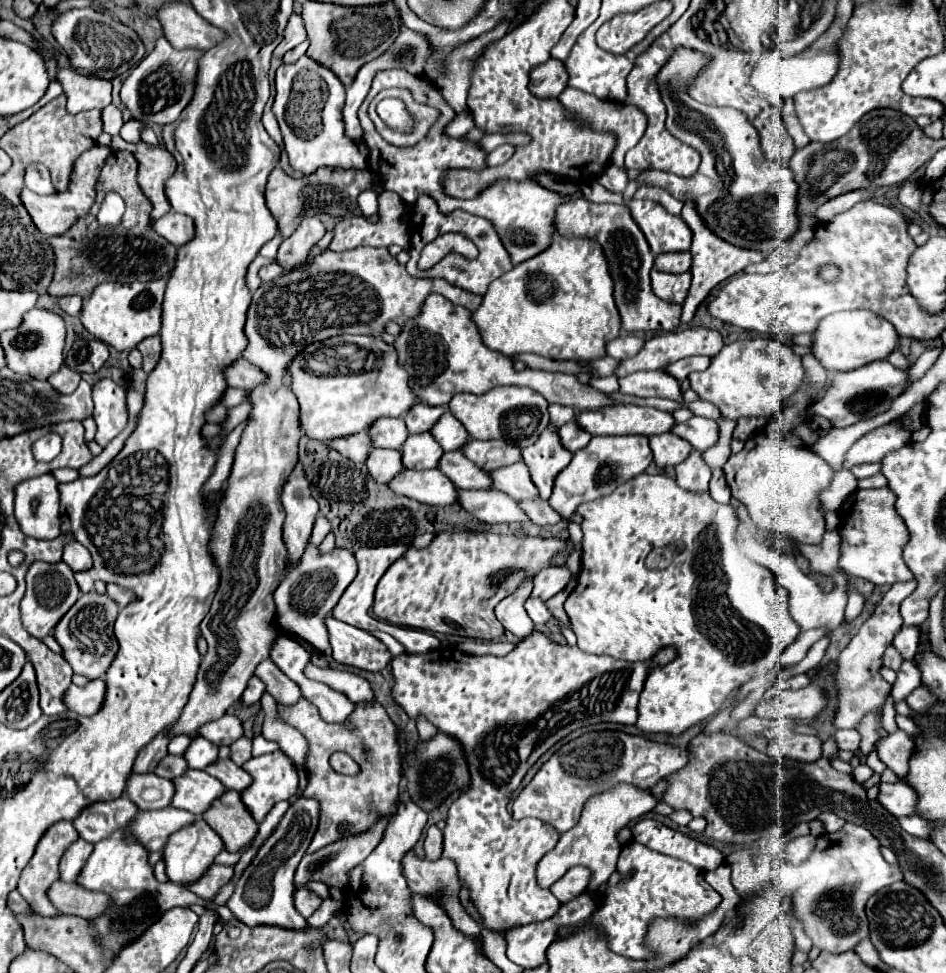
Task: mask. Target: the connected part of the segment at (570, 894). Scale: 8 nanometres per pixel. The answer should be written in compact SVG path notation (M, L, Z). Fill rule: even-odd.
M572 867L572 869L568 869L568 873L562 879L558 879L550 887L550 891L552 891L552 895L558 897L560 903L566 903L566 901L576 899L586 889L588 879L590 879L590 871L588 869Z

